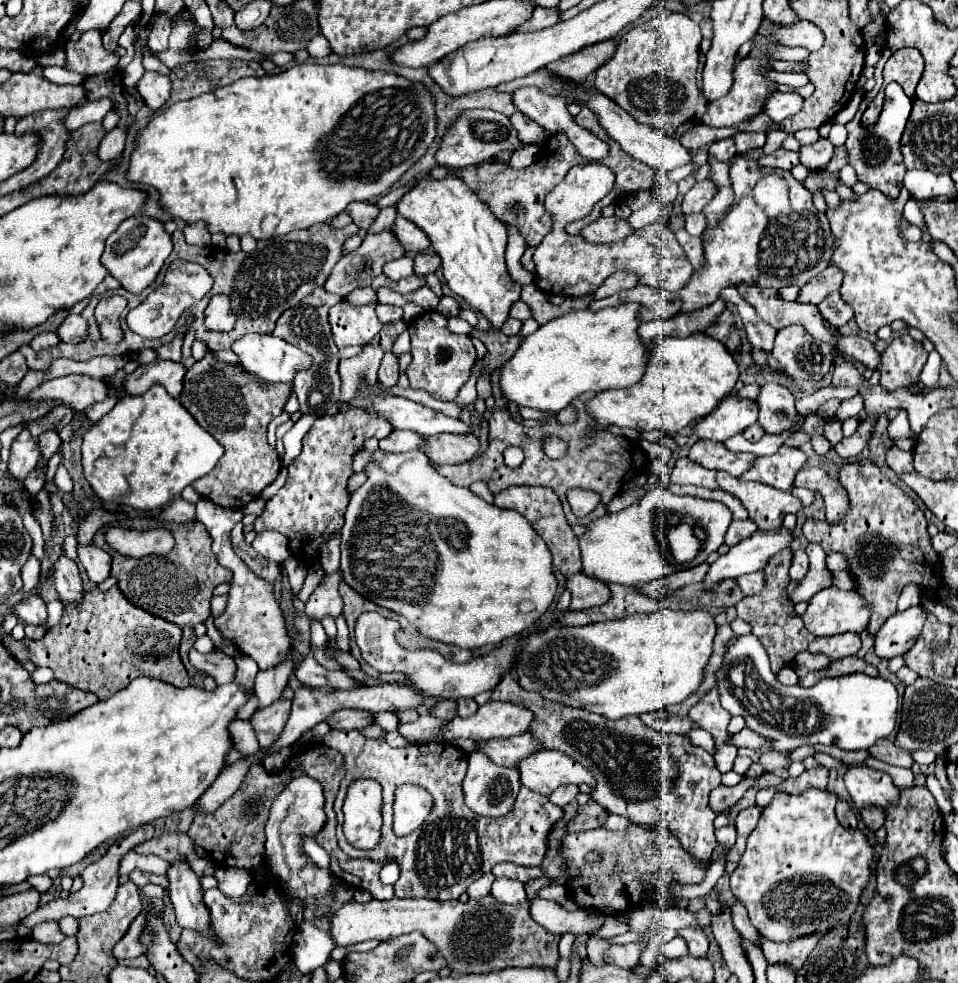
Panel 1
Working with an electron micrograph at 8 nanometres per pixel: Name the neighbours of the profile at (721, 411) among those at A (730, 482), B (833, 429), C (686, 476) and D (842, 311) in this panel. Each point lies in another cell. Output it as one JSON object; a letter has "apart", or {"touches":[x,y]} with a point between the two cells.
{"A":"apart","B":"apart","C":"apart","D":"apart"}

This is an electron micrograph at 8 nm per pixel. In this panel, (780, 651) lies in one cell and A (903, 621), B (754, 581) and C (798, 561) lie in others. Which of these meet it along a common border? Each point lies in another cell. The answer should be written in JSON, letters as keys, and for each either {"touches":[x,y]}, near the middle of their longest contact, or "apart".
{"A":"apart","B":{"touches":[762,589]},"C":{"touches":[789,567]}}

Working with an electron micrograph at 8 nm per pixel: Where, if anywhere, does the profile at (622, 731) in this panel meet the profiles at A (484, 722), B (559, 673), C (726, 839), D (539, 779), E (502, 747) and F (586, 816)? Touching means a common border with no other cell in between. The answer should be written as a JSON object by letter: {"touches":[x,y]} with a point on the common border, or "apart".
{"A":{"touches":[521,705]},"B":{"touches":[569,705]},"C":{"touches":[715,836]},"D":{"touches":[575,761]},"E":{"touches":[536,739]},"F":{"touches":[601,805]}}

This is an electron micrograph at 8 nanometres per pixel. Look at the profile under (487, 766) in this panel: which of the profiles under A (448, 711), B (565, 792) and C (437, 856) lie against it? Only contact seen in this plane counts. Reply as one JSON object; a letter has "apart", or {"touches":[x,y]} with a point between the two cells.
{"A":"apart","B":"apart","C":{"touches":[475,811]}}

